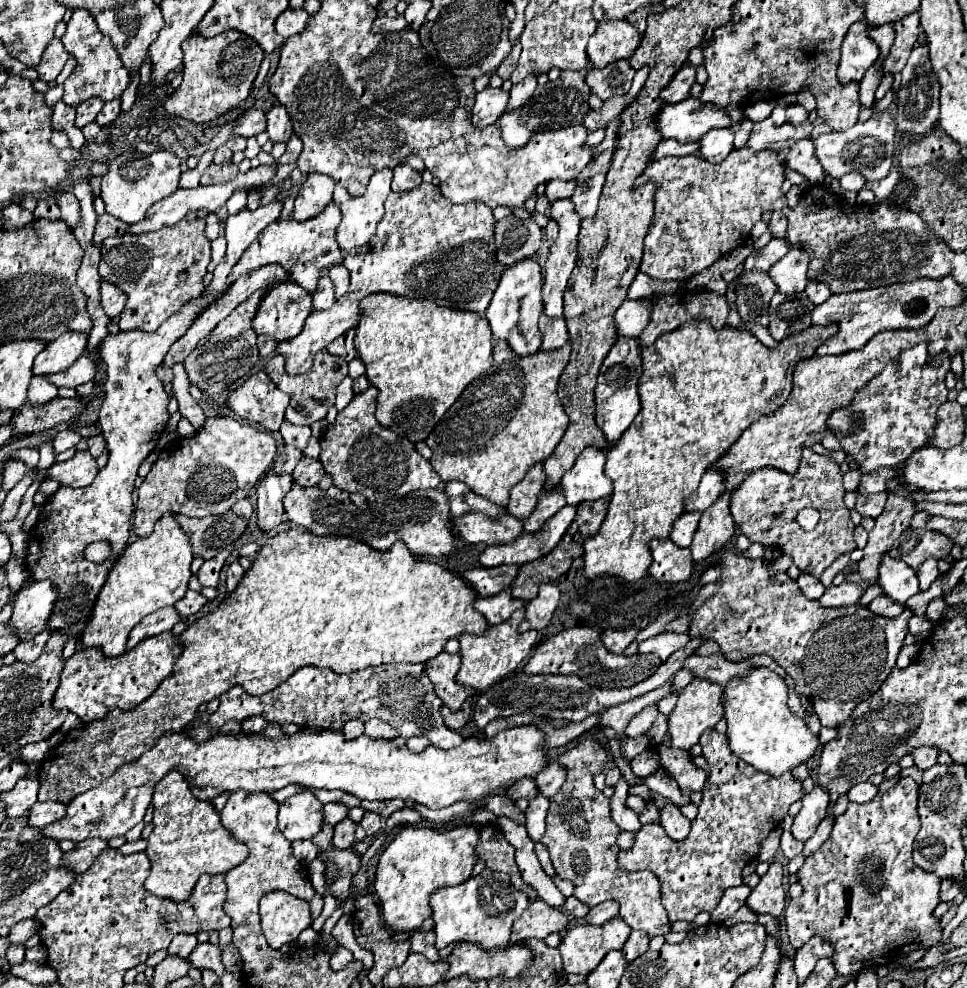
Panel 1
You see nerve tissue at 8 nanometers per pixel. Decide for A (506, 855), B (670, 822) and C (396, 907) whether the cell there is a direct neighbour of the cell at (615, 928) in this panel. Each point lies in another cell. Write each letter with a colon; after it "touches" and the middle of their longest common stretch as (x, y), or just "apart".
A: apart
B: apart
C: apart

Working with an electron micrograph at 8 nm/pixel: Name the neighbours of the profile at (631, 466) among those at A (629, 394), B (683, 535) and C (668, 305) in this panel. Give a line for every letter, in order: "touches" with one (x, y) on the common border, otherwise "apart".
A: touches (638, 396)
B: touches (673, 524)
C: touches (681, 325)

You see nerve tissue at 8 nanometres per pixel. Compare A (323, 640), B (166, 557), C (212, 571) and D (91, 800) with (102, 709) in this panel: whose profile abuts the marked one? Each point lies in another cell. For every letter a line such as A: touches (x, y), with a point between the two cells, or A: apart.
A: touches (144, 699)
B: touches (103, 652)
C: apart
D: apart

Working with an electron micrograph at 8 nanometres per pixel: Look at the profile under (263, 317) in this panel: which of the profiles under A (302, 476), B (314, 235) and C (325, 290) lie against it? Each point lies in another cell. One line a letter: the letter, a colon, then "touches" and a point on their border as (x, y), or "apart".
A: apart
B: touches (302, 287)
C: touches (312, 302)

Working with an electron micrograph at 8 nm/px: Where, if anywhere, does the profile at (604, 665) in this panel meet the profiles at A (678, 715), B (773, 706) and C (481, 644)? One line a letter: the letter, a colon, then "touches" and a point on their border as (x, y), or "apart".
A: apart
B: apart
C: touches (533, 650)

